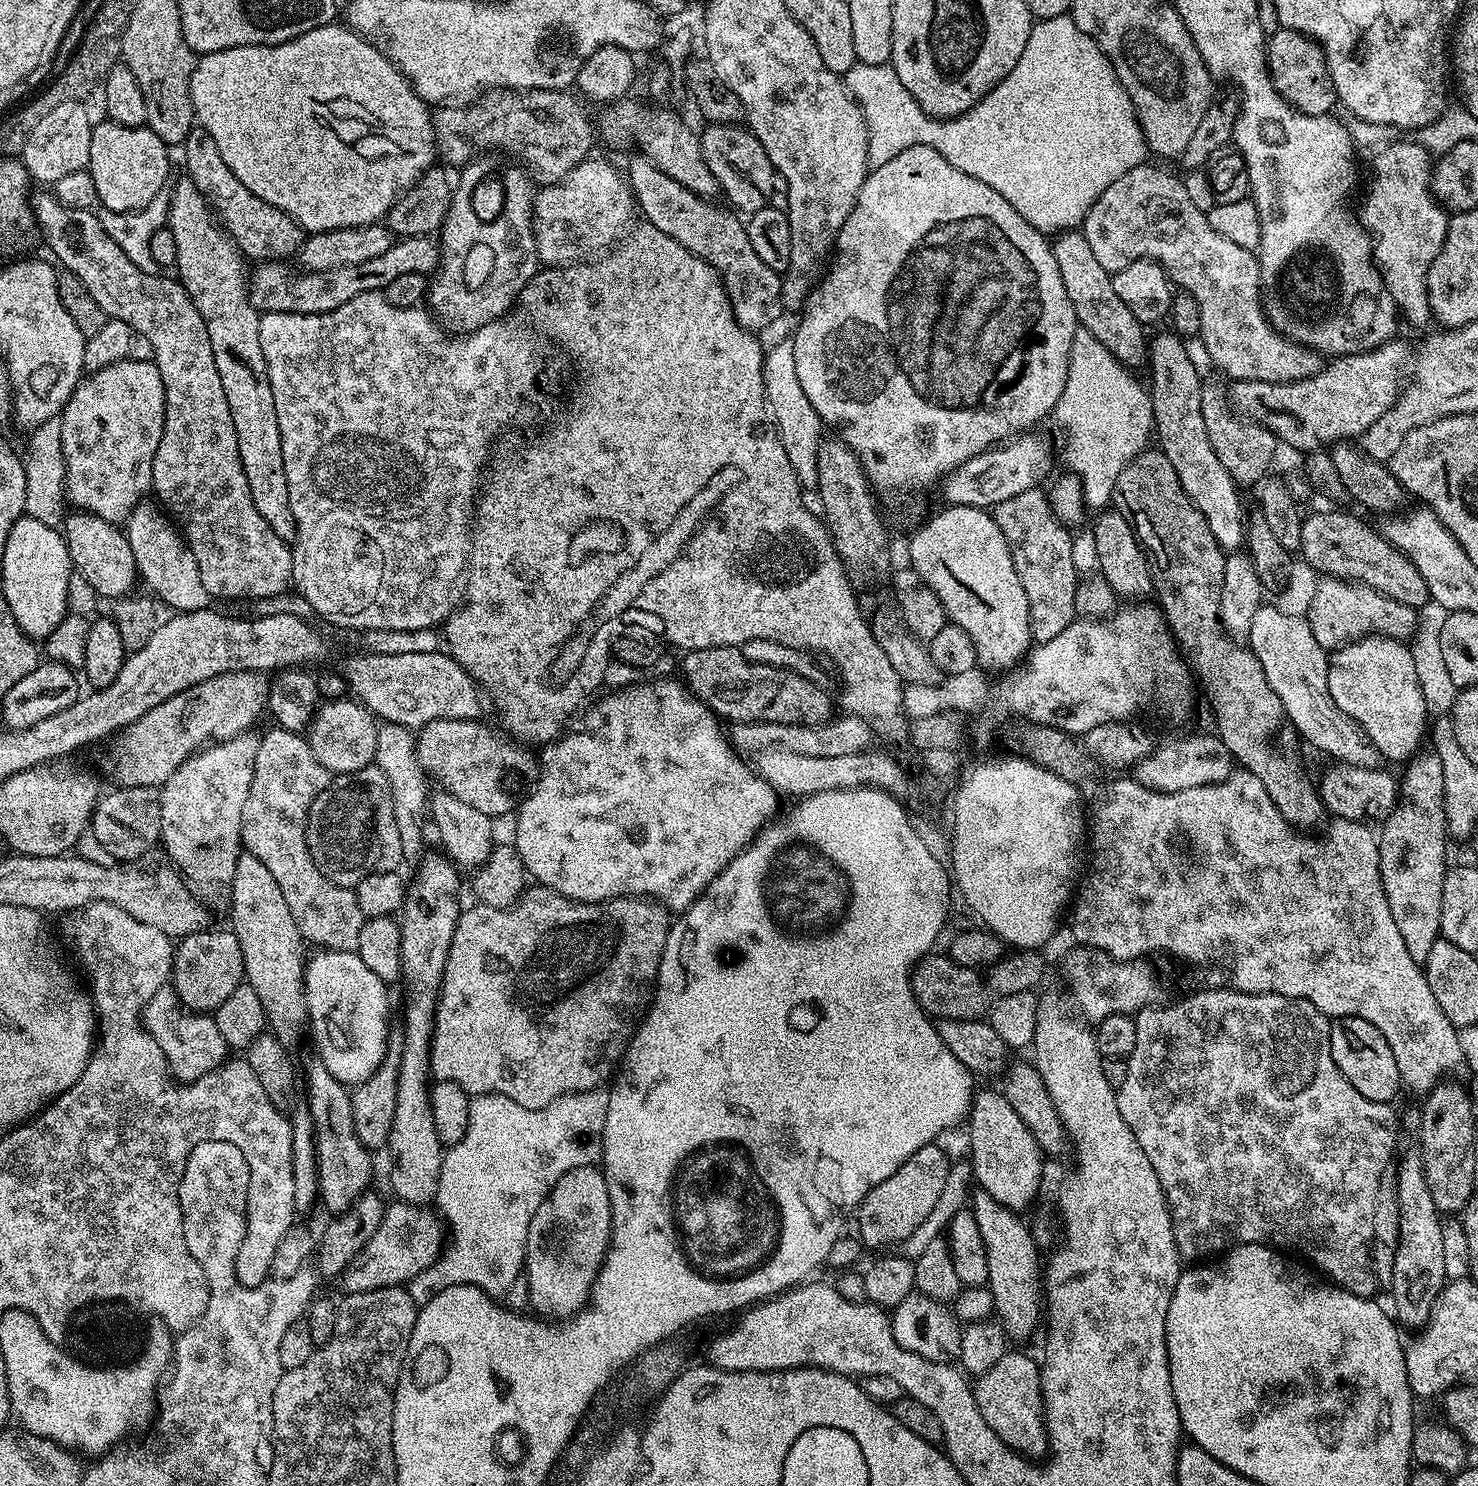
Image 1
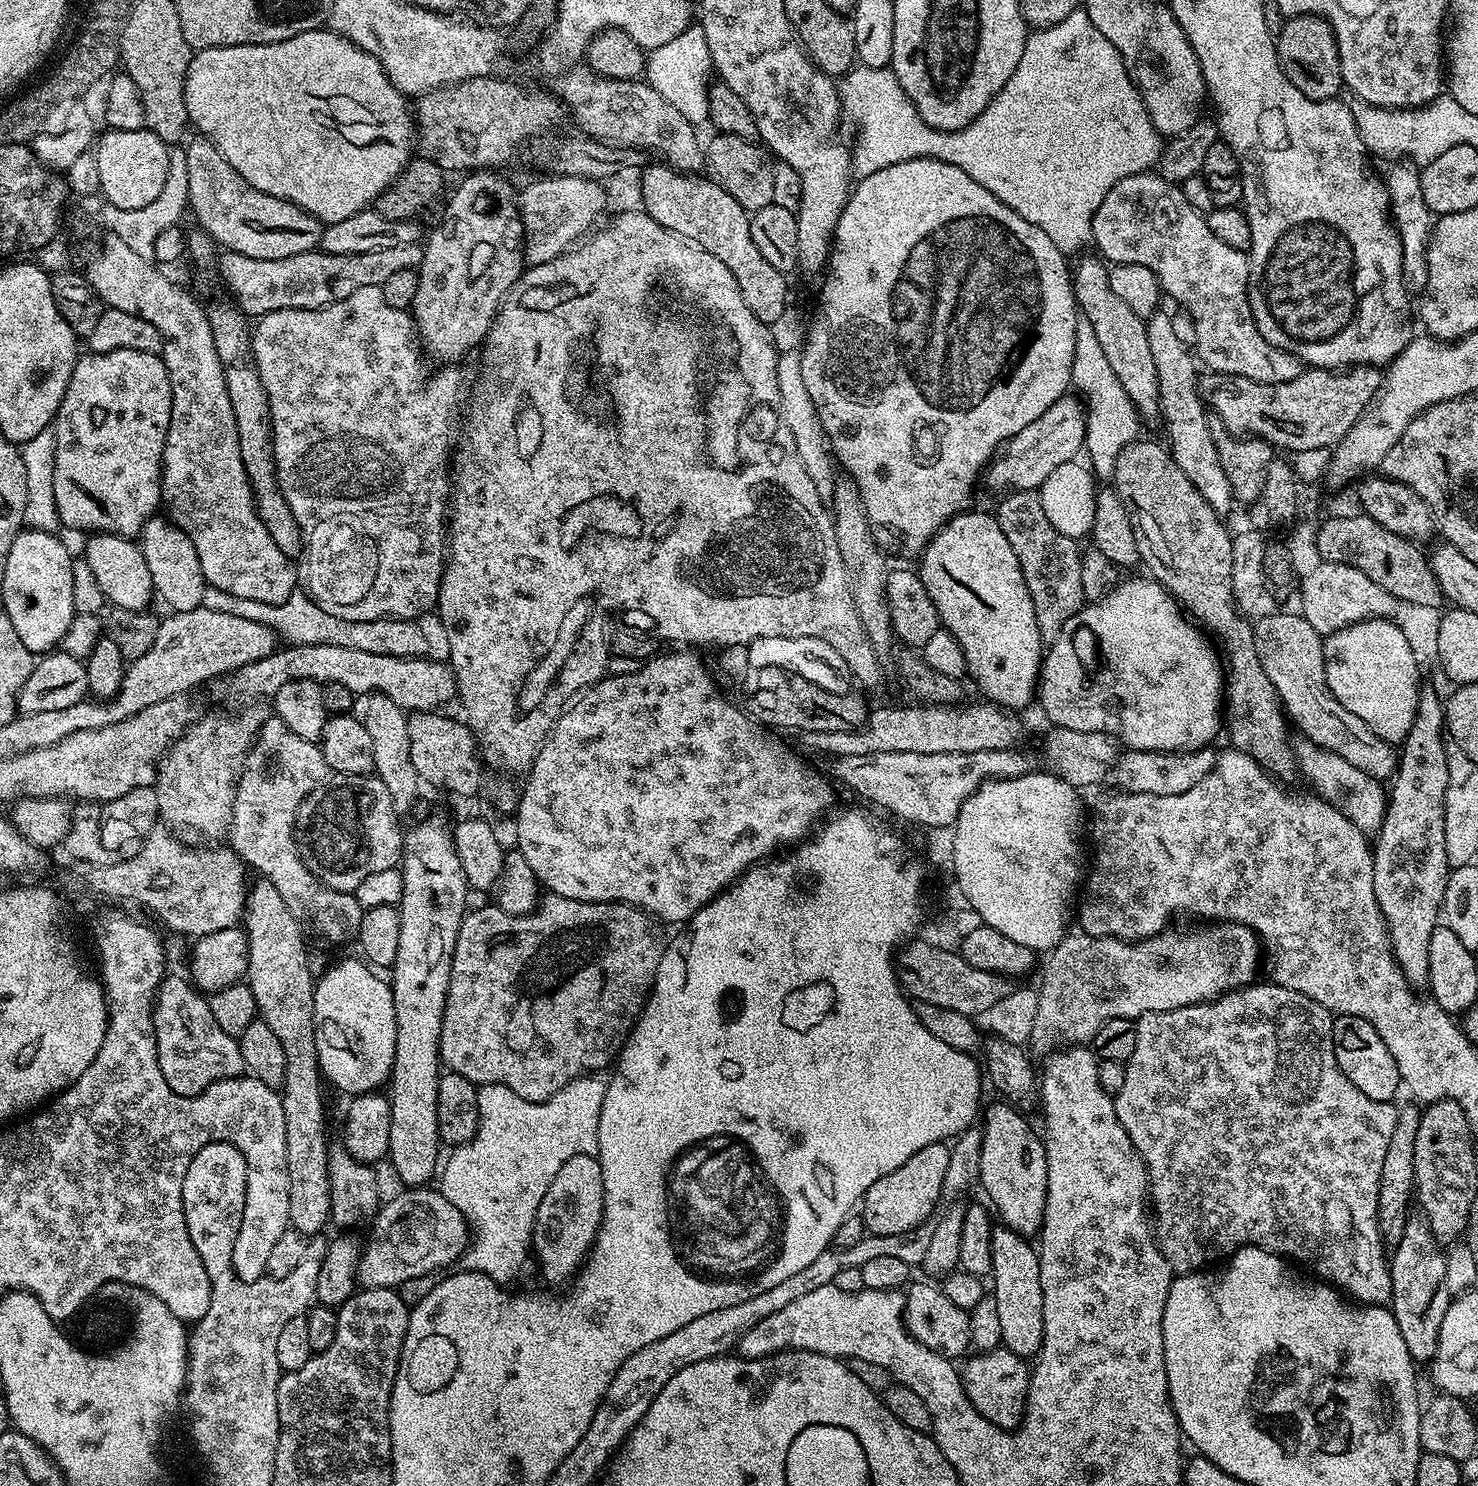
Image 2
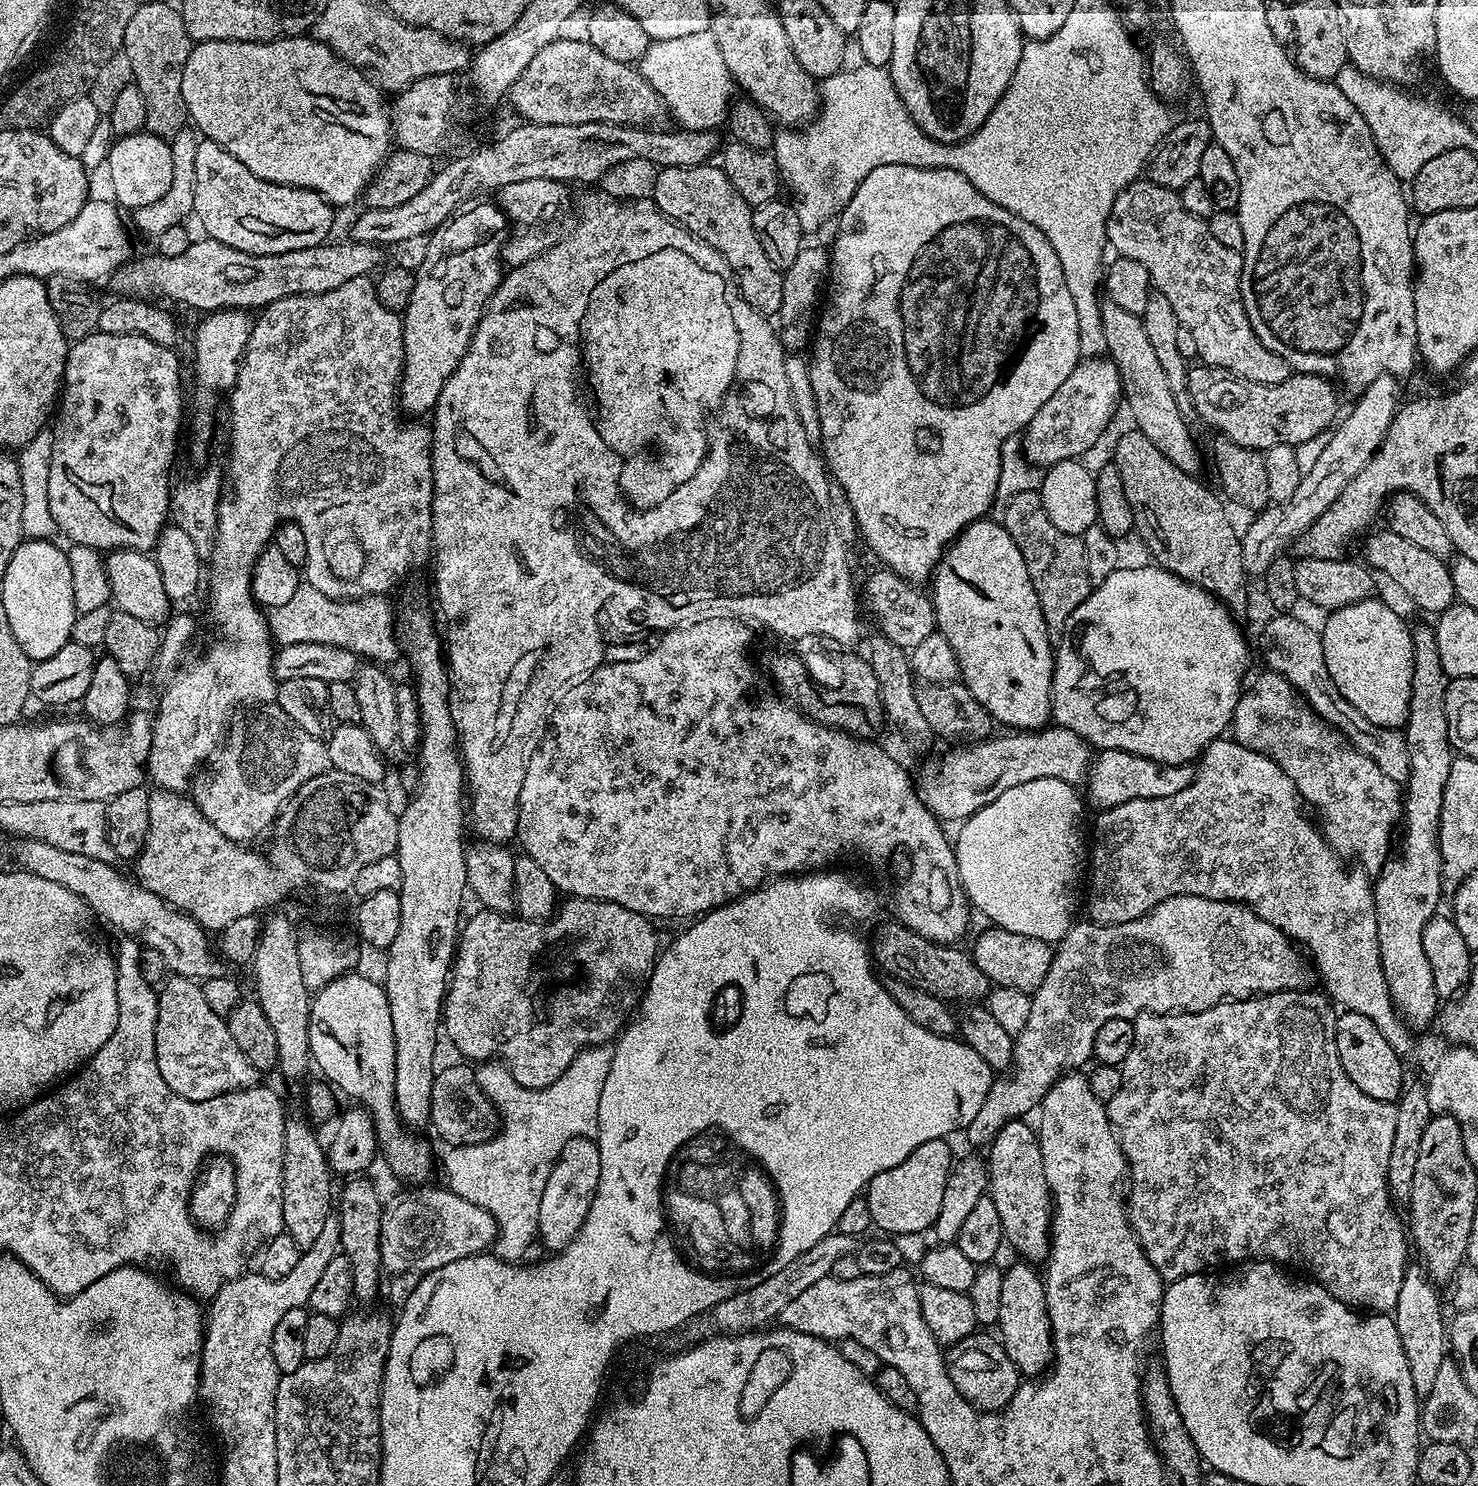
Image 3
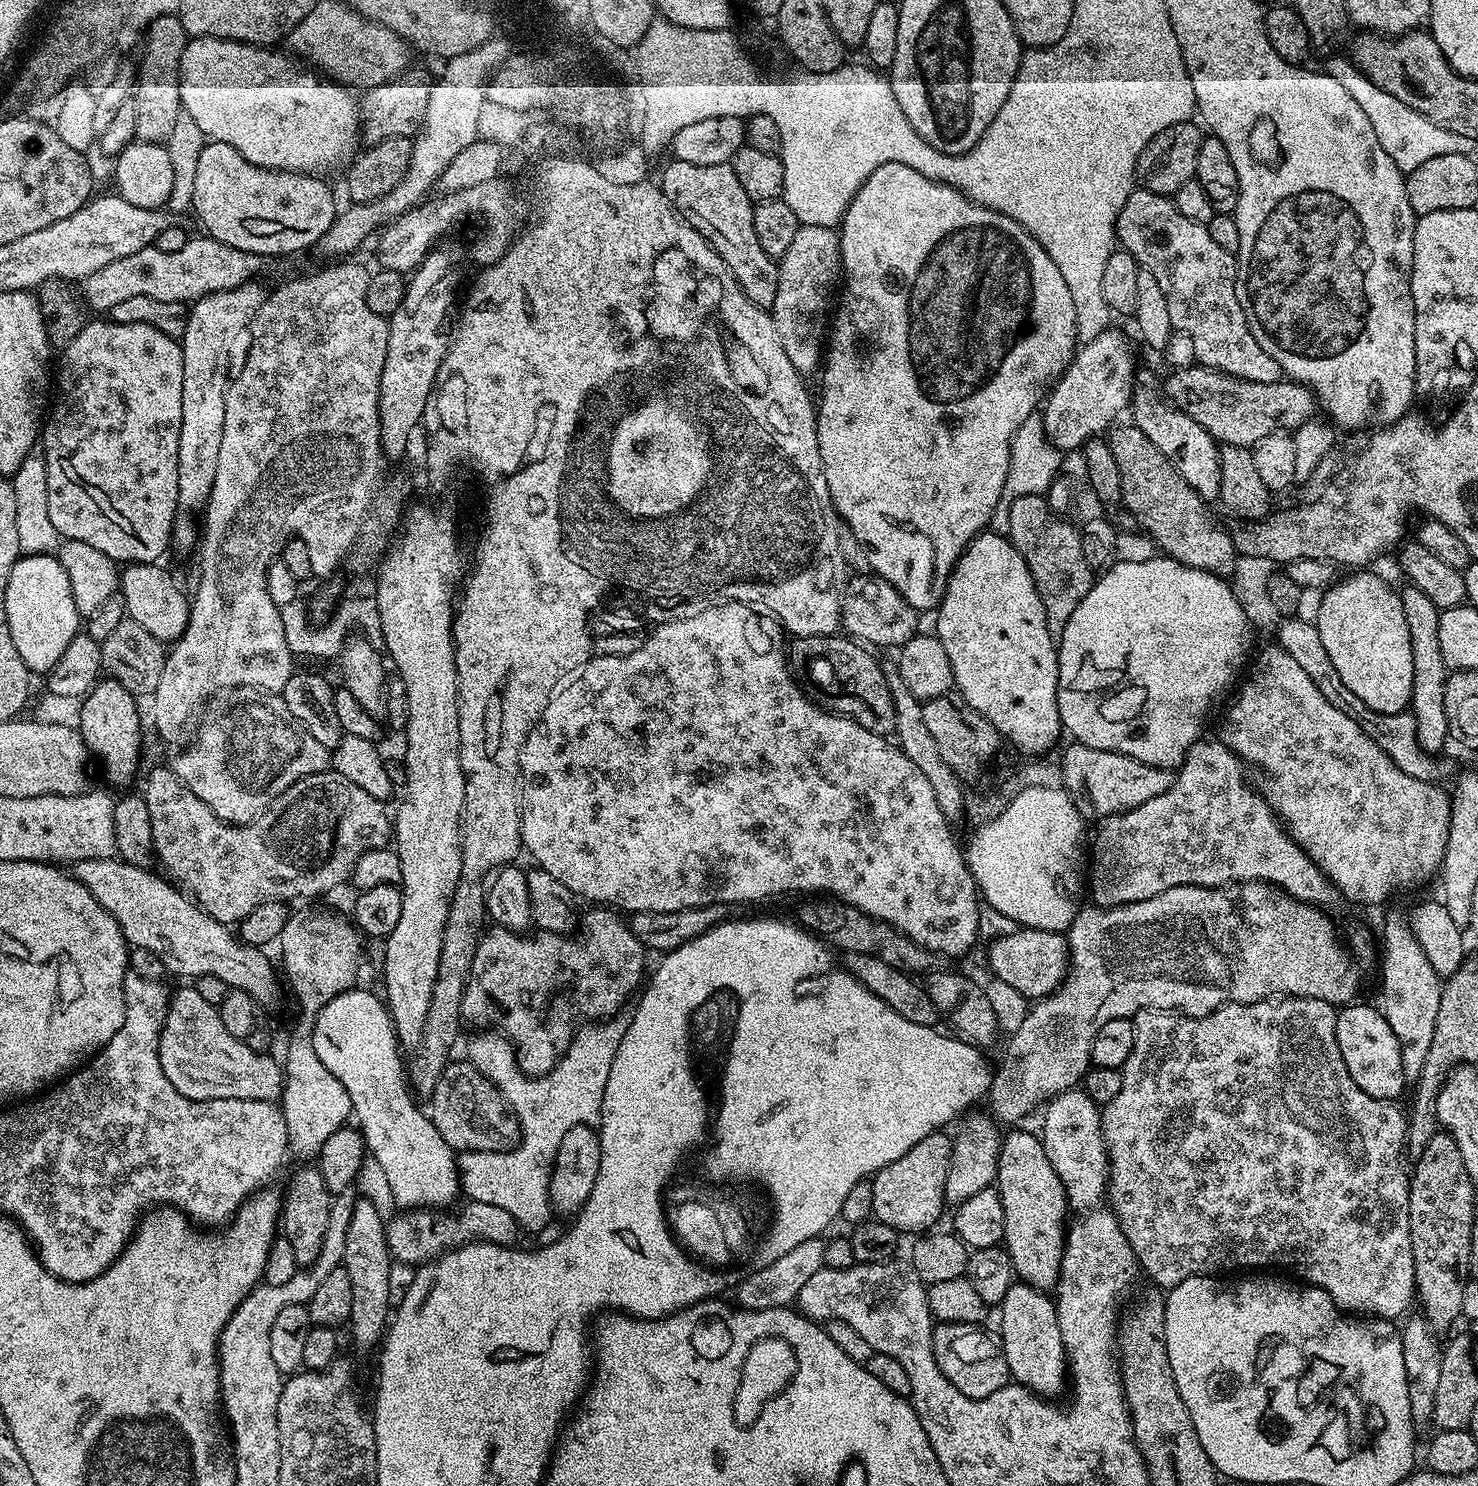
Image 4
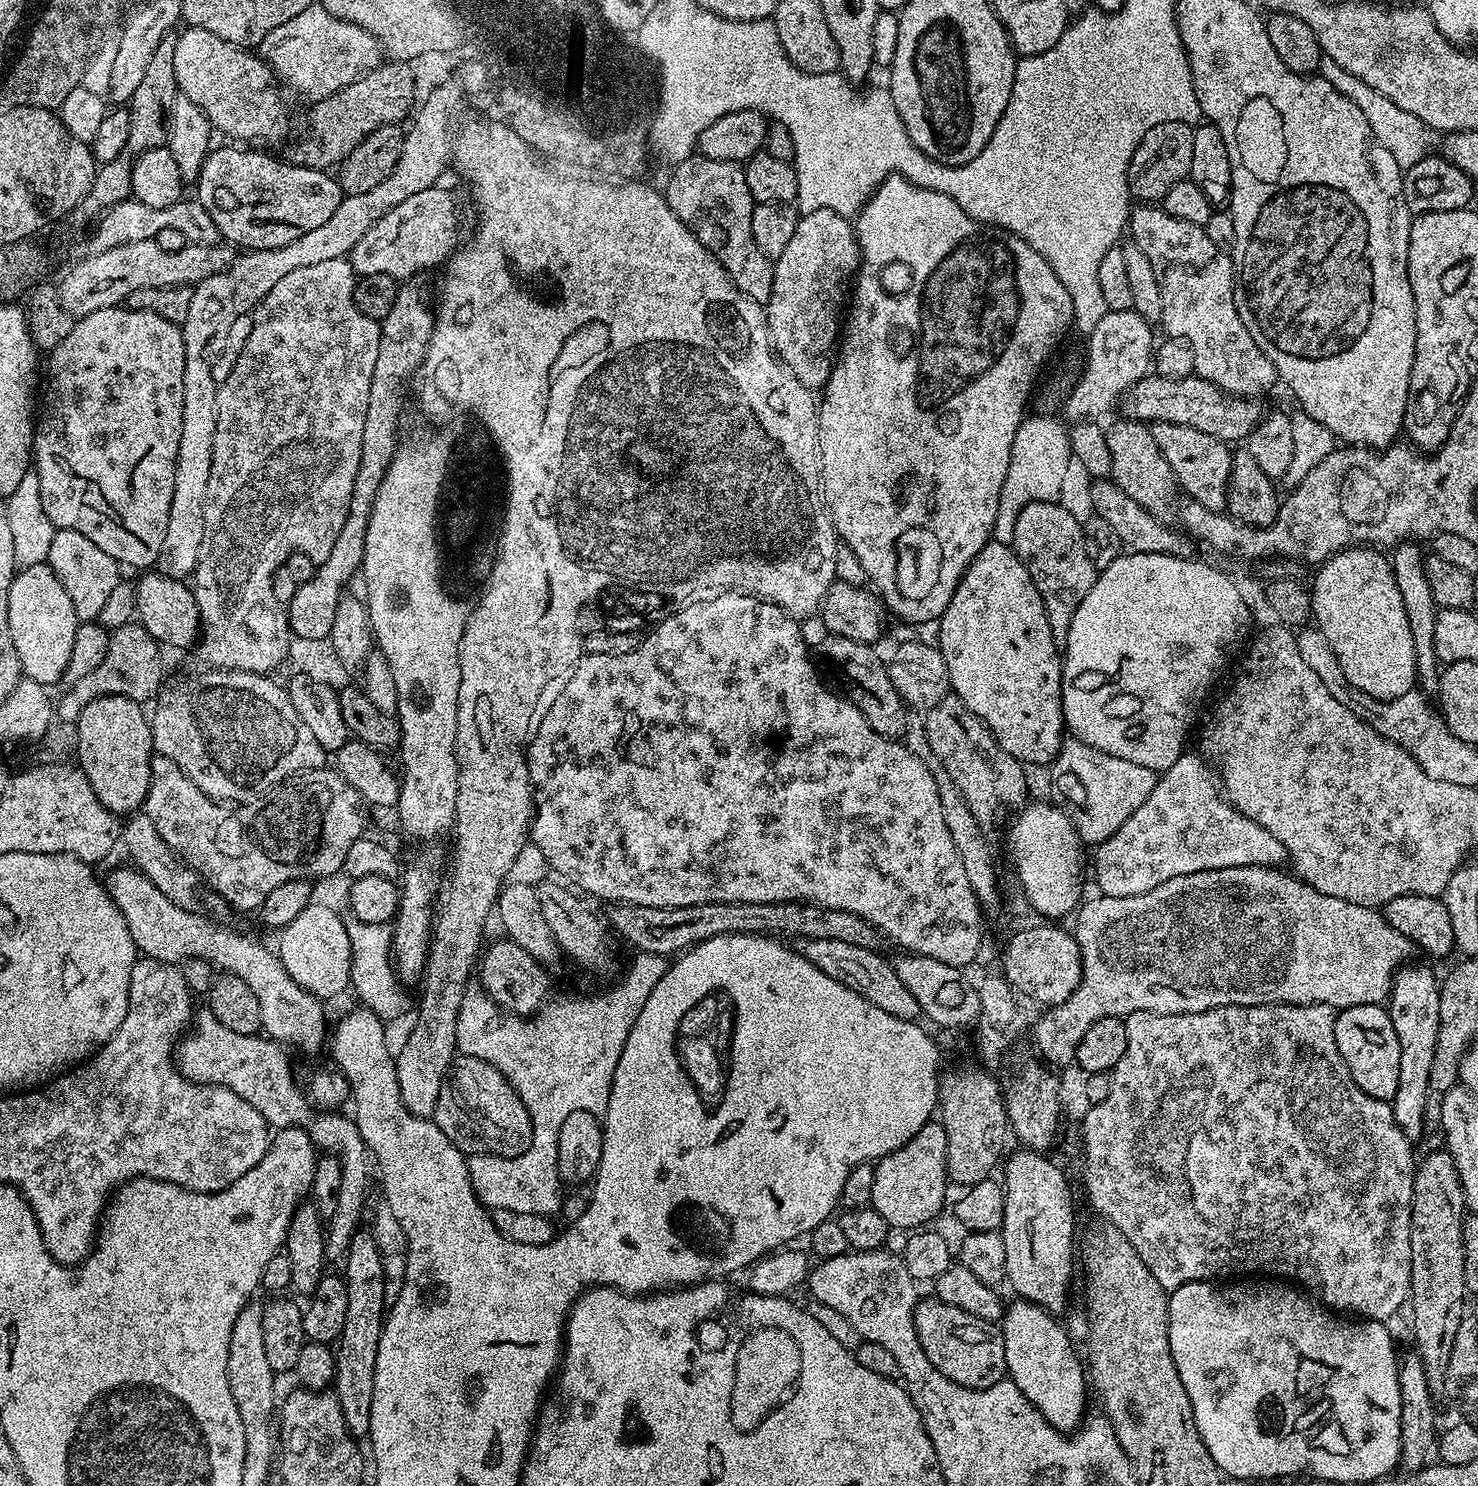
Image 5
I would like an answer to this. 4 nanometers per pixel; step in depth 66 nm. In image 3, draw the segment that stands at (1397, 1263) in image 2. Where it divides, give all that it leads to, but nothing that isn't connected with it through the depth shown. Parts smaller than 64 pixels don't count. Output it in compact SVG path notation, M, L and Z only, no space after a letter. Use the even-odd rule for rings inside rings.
M1412 1262L1409 1263L1406 1274L1402 1278L1402 1290L1398 1293L1398 1302L1396 1303L1396 1311L1391 1313L1391 1318L1396 1324L1396 1329L1398 1330L1398 1338L1402 1338L1402 1350L1406 1350L1406 1363L1410 1366L1410 1379L1414 1382L1414 1390L1416 1391L1417 1397L1423 1398L1430 1394L1430 1389L1434 1387L1434 1382L1438 1379L1438 1369L1441 1368L1442 1362L1449 1355L1450 1352L1450 1332L1446 1327L1446 1320L1444 1324L1444 1308L1440 1305L1440 1292L1441 1289L1437 1287L1431 1278L1429 1278L1428 1273L1424 1271L1423 1267L1419 1263Z

